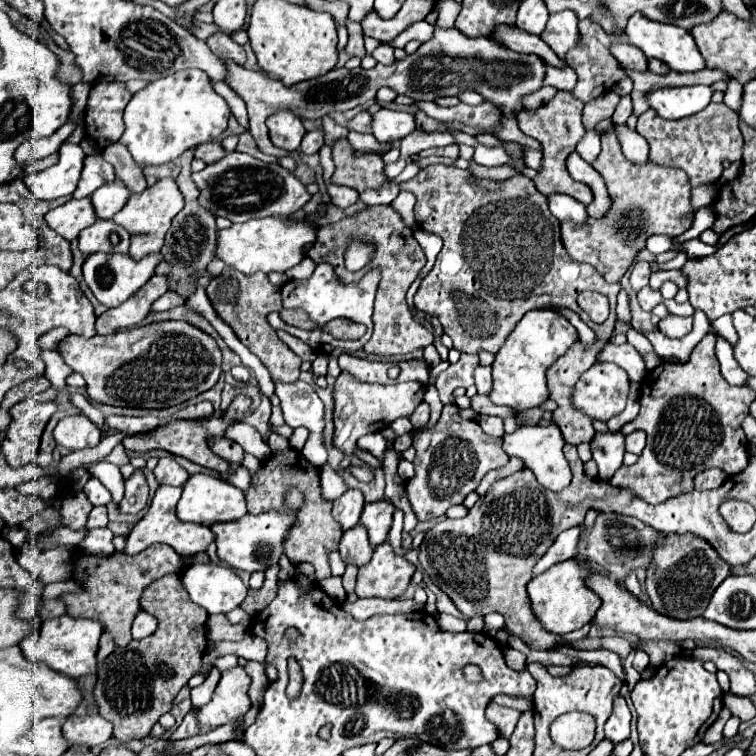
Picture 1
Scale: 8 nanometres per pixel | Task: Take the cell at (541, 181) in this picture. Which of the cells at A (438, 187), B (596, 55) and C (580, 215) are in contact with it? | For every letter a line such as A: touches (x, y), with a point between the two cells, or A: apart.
A: touches (537, 189)
B: touches (577, 98)
C: touches (569, 196)

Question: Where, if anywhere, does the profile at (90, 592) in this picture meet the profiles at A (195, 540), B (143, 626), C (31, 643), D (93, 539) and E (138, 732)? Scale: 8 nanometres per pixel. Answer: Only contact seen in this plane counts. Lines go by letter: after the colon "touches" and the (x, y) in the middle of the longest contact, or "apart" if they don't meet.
A: touches (152, 544)
B: touches (132, 624)
C: touches (89, 618)
D: touches (94, 554)
E: touches (149, 584)

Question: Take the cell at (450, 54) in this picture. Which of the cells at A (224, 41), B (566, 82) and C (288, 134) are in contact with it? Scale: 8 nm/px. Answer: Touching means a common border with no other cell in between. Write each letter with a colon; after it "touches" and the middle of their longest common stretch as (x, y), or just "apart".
A: touches (234, 62)
B: touches (544, 76)
C: touches (268, 130)

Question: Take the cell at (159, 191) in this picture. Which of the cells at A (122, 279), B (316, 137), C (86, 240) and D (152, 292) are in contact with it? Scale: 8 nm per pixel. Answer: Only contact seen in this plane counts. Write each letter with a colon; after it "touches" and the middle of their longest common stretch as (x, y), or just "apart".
A: touches (143, 257)
B: apart
C: touches (125, 230)
D: apart

